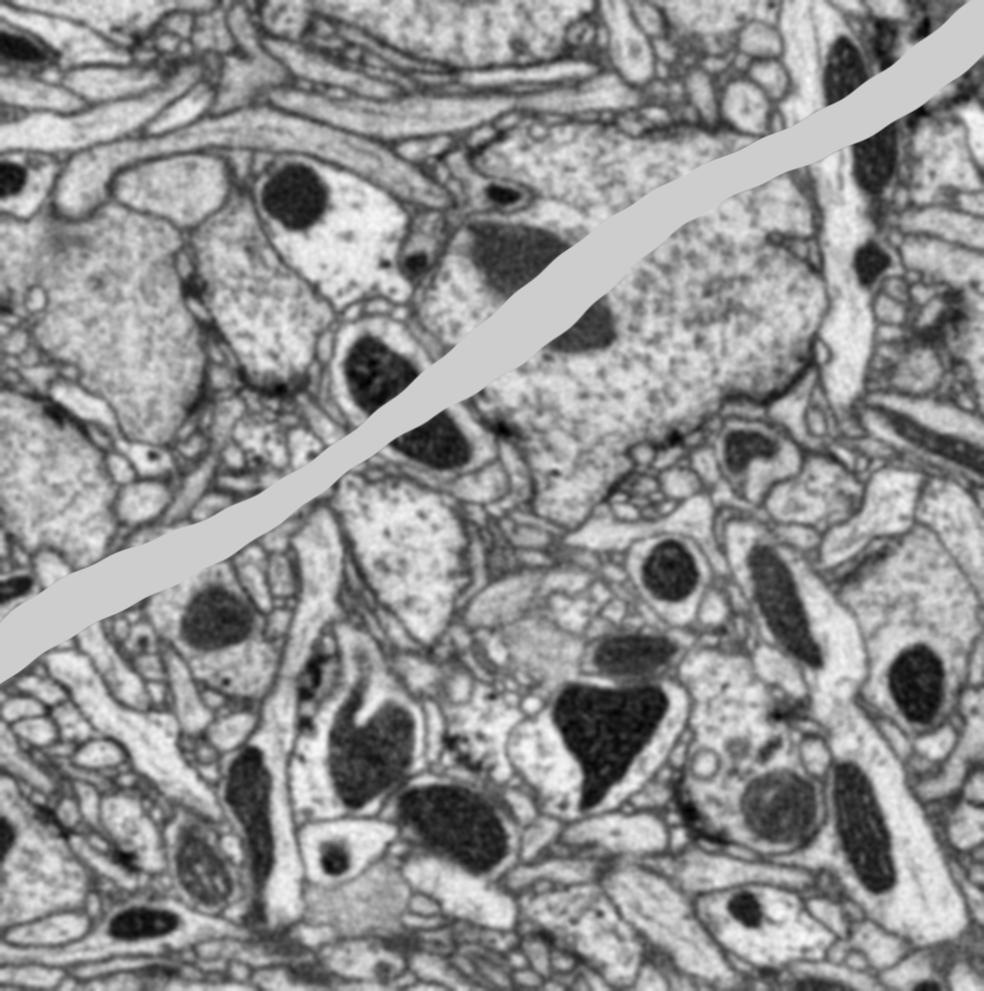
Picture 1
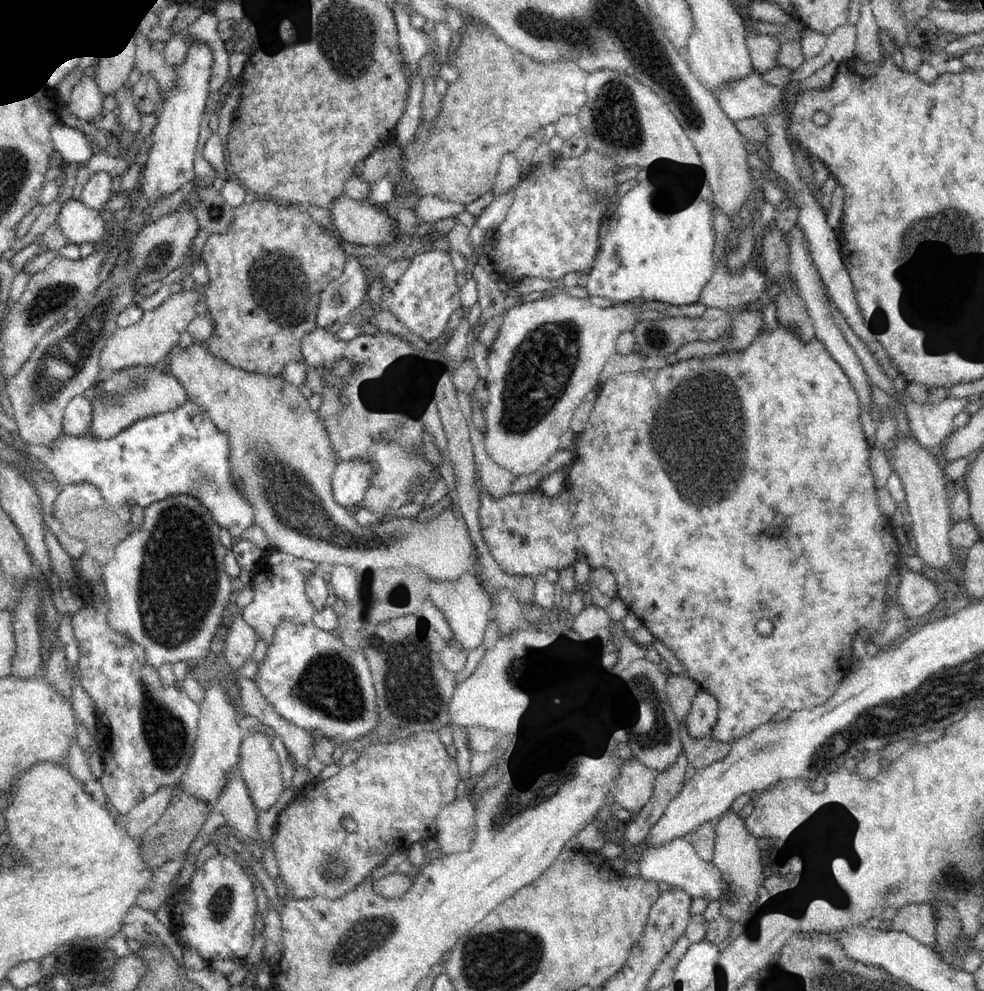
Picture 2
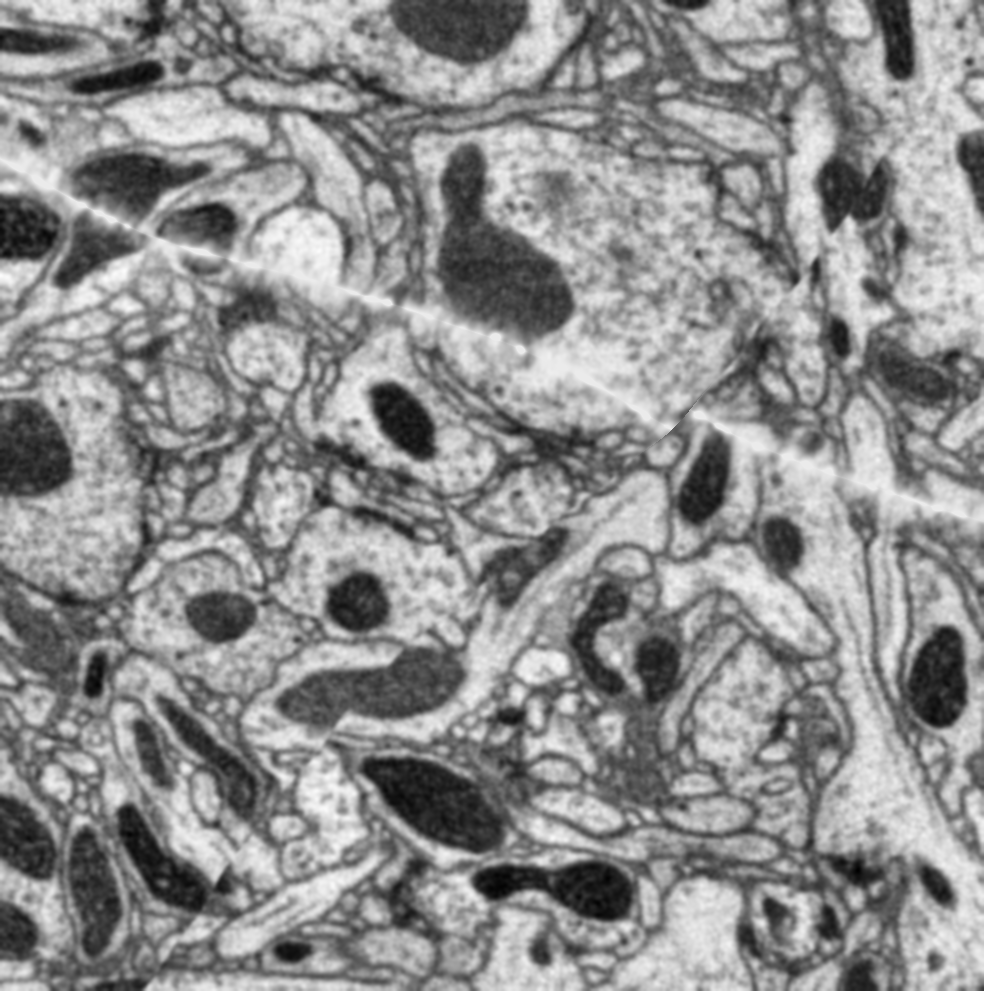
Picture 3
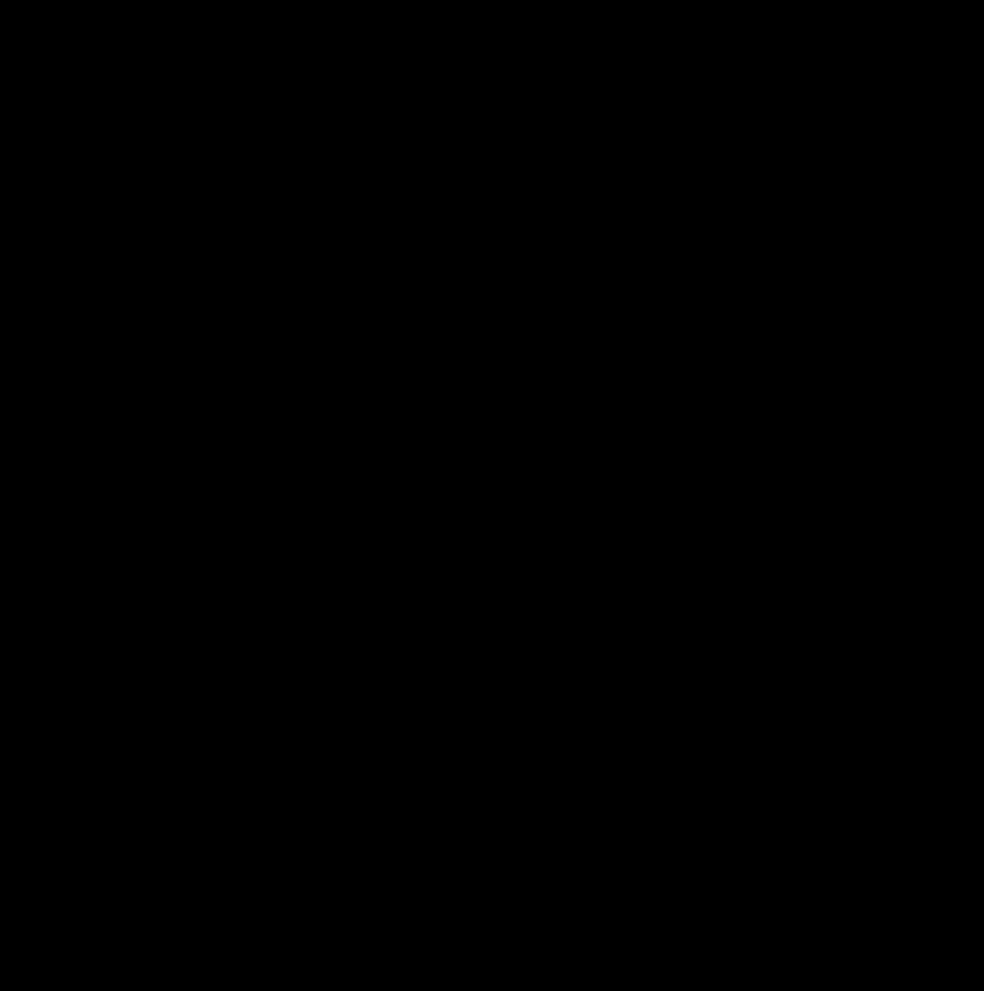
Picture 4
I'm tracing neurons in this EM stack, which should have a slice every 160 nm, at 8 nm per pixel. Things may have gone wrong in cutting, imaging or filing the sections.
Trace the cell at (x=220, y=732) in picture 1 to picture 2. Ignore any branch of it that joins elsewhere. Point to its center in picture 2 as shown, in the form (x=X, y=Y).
(x=282, y=460)

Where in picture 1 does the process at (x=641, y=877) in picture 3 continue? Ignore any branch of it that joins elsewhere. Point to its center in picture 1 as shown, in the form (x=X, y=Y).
(x=651, y=987)

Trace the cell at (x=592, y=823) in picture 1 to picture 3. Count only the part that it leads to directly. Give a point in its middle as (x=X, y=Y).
(x=710, y=815)

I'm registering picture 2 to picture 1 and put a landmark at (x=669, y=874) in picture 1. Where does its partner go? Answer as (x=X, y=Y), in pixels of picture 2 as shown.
(x=229, y=800)

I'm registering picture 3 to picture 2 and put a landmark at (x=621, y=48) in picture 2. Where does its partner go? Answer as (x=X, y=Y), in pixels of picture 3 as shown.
(x=120, y=202)

